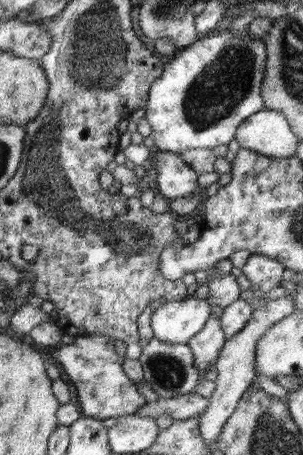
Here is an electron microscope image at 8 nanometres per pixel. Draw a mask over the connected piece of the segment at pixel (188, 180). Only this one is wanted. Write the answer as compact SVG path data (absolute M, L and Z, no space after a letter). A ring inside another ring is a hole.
M154 149L151 161L156 164L156 189L164 198L176 200L186 198L196 189L198 173L181 157L171 151Z

